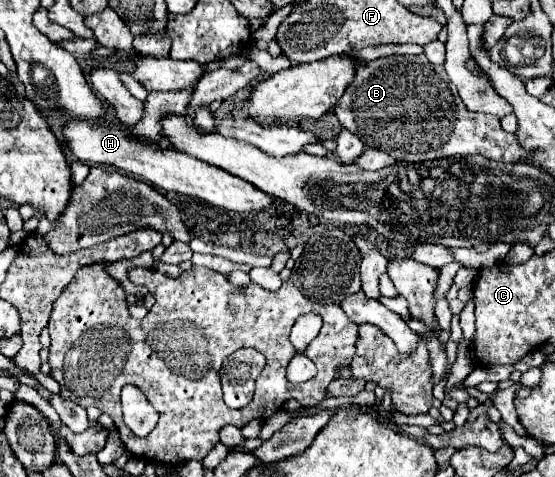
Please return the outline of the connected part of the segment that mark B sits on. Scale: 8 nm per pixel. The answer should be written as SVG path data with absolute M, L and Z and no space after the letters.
M392 55L376 61L366 61L356 65L356 77L352 85L344 91L340 101L334 105L334 115L340 125L350 133L356 133L366 147L384 149L396 157L396 161L422 163L452 155L484 155L492 161L502 163L522 163L528 153L520 147L512 133L506 133L500 127L500 119L484 113L472 113L460 101L456 87L448 81L448 75L442 65L432 65L426 55Z

